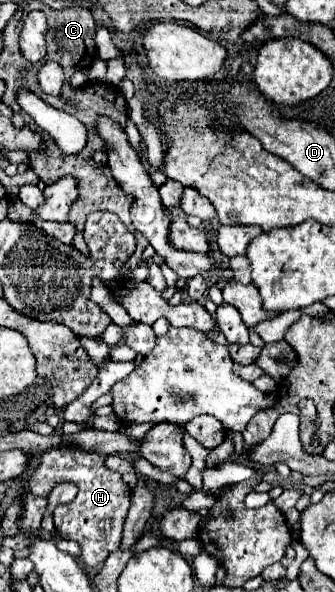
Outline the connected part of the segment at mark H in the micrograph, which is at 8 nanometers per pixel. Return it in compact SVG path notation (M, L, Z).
M60 446L50 448L40 456L30 482L29 490L37 496L47 496L55 485L62 482L72 482L78 486L78 496L70 504L58 504L54 508L54 526L56 532L80 544L80 562L86 568L100 566L112 550L120 546L124 520L130 508L132 490L124 484L118 472L106 468L106 456L98 452L86 452L78 446Z

